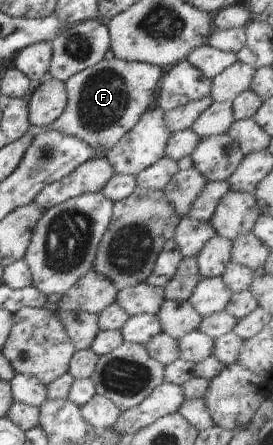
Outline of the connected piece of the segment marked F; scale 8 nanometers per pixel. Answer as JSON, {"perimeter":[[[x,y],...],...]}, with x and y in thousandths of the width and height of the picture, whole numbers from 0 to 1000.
{"perimeter":[[[407,124],[278,166],[242,184],[245,234],[227,258],[183,283],[220,299],[308,315],[330,330],[355,333],[355,355],[392,344],[513,272],[520,256],[557,238],[553,222],[575,211],[579,184],[604,157],[524,139],[432,135]]]}

